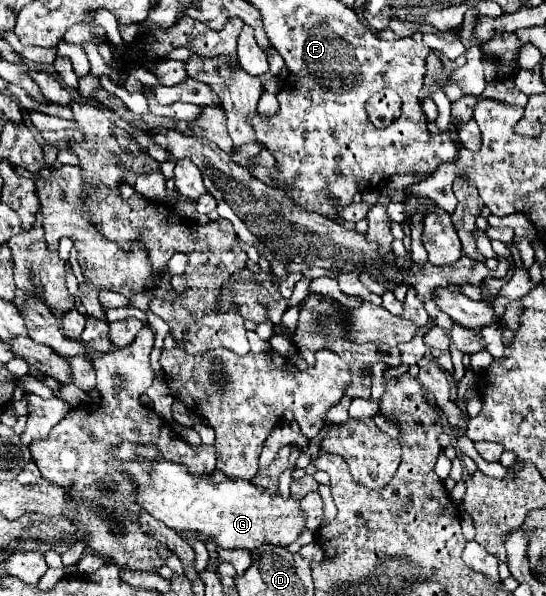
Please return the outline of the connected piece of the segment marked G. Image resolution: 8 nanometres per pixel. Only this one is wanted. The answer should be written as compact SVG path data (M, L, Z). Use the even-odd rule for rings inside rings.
M122 443L112 453L124 463L124 471L132 475L136 487L140 487L140 505L144 505L152 517L178 533L198 531L202 533L204 541L214 537L222 549L256 549L264 543L288 547L298 539L306 525L300 499L294 499L292 495L282 497L278 491L258 489L254 483L244 479L222 481L218 485L212 485L210 479L194 479L186 467L164 461L154 447L134 447L132 443ZM138 455L152 461L152 473L146 473L136 463Z

